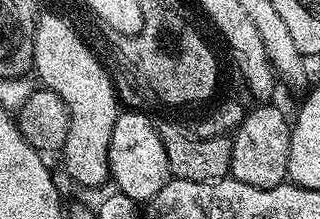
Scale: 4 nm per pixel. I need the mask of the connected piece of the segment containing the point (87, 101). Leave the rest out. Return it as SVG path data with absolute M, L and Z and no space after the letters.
M44 19L41 24L37 34L37 62L35 76L44 87L63 98L69 111L69 133L63 149L65 170L75 183L97 188L110 179L109 143L119 115L117 91L109 92L100 68L60 20Z

